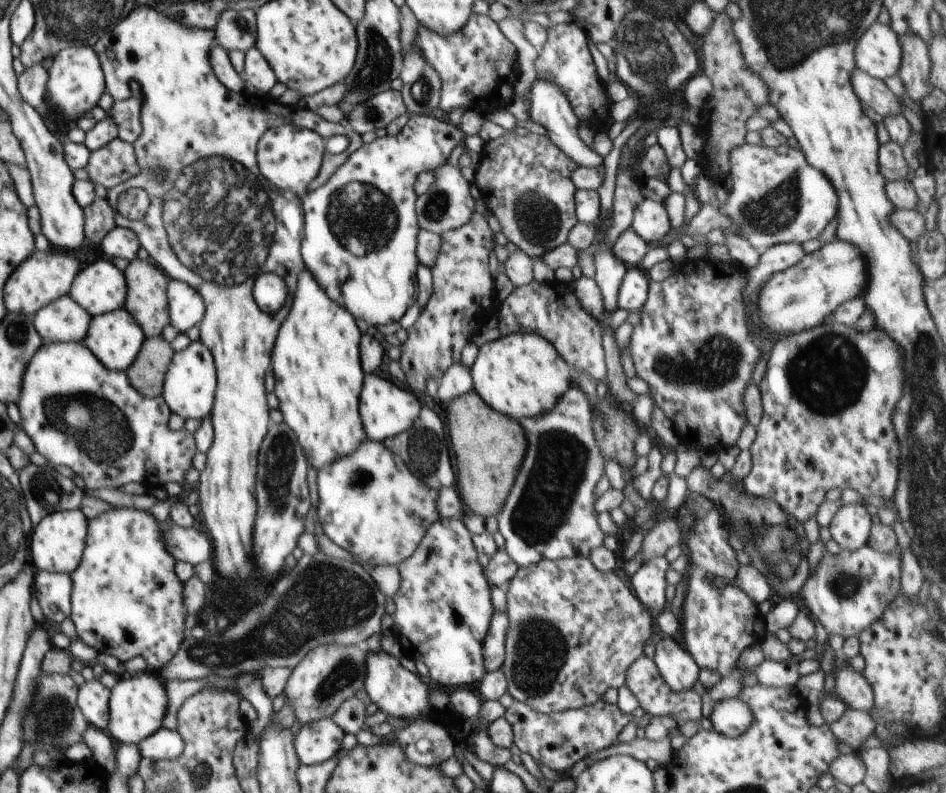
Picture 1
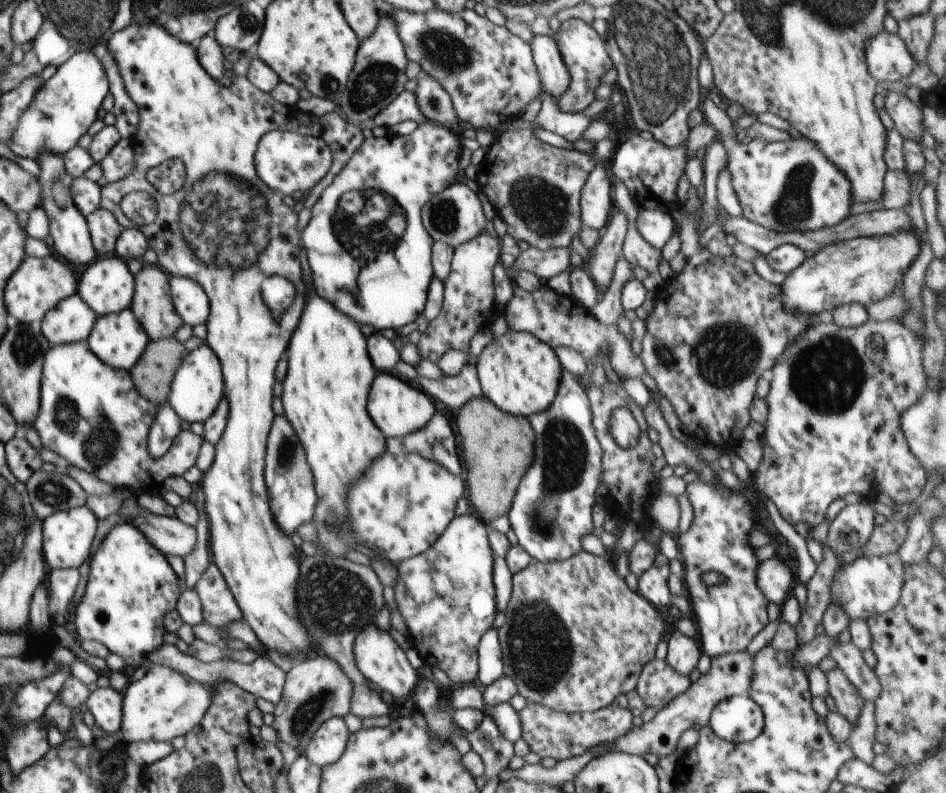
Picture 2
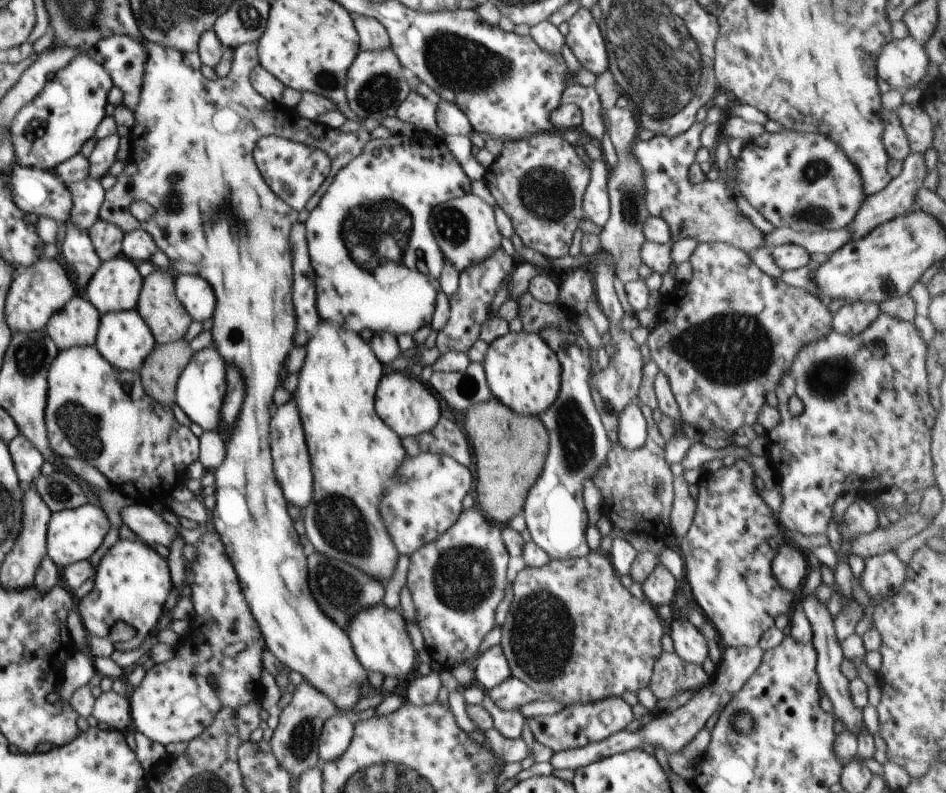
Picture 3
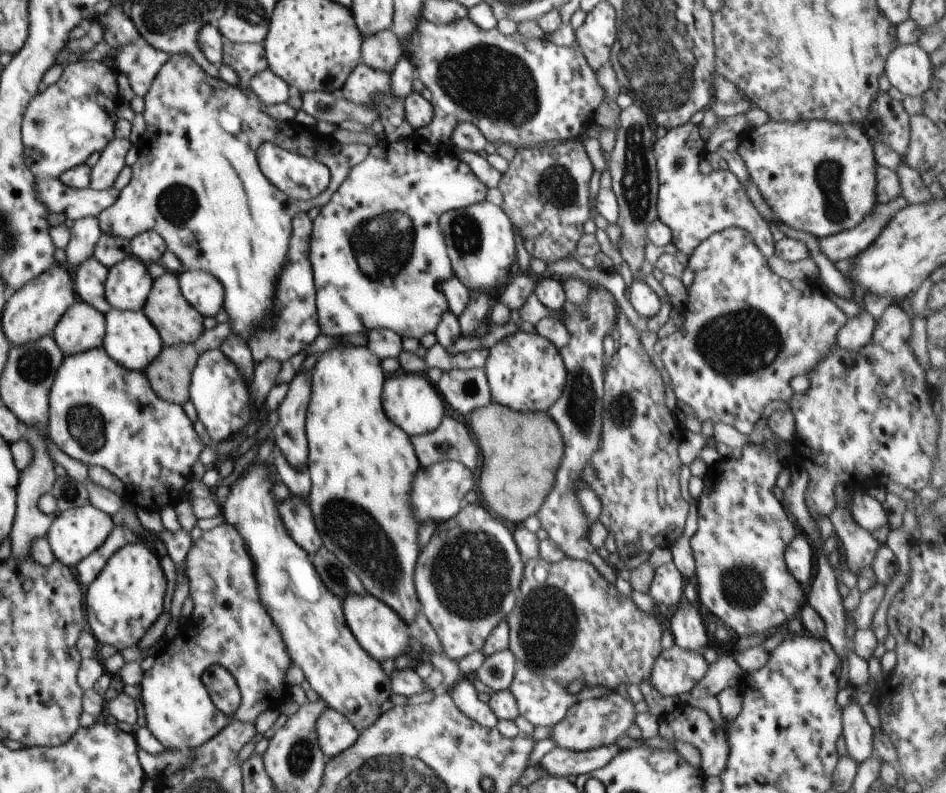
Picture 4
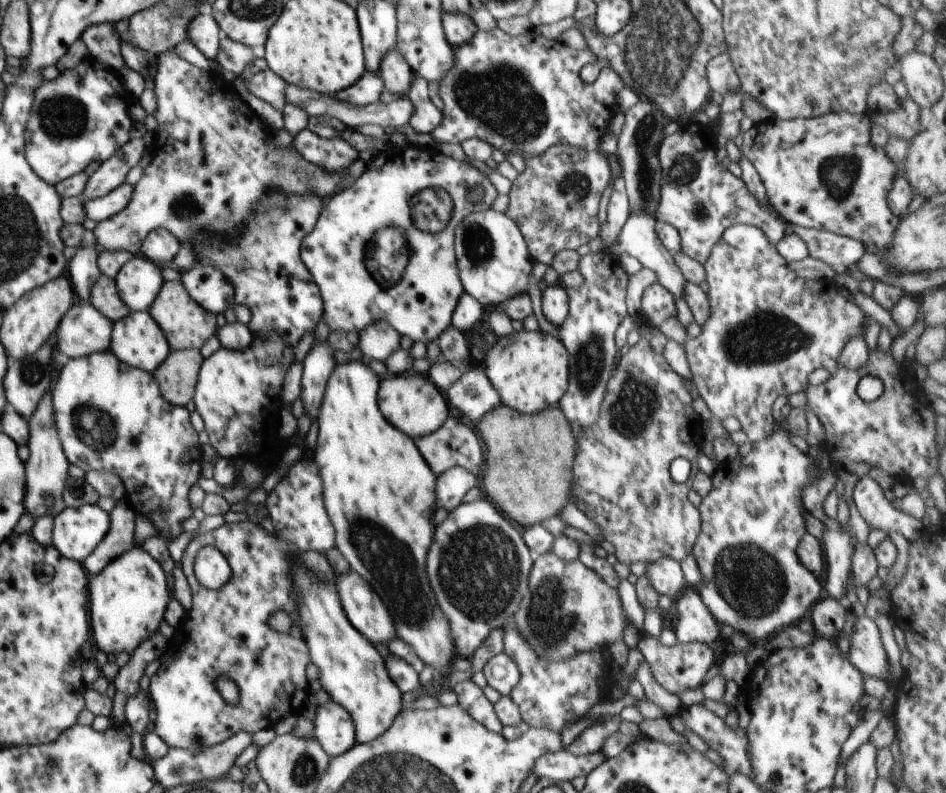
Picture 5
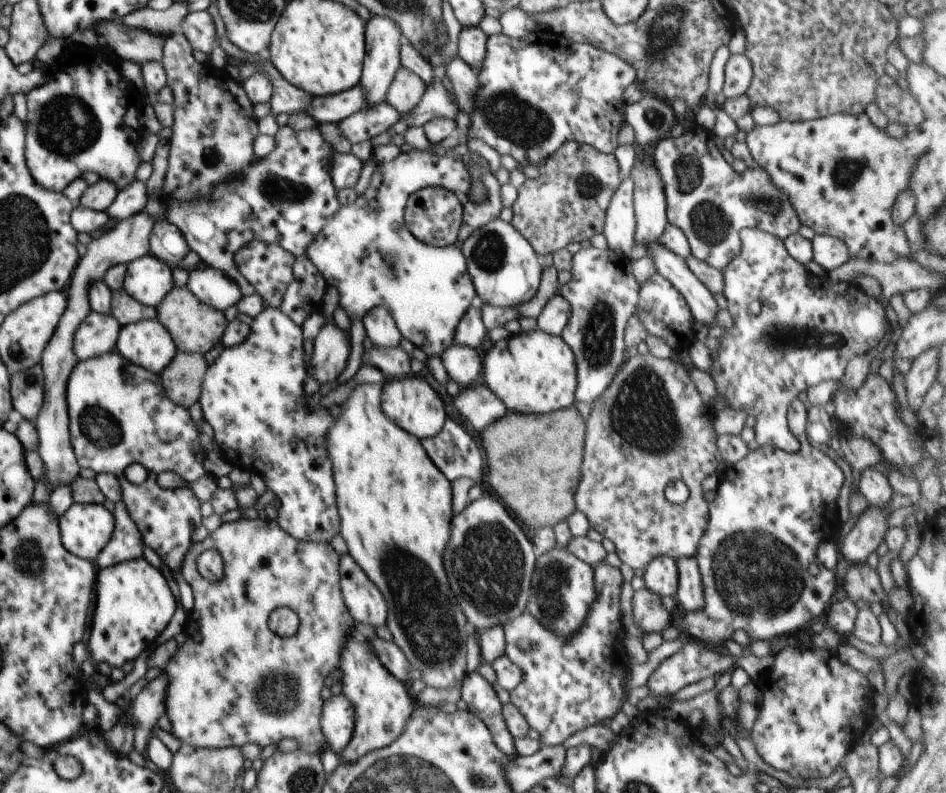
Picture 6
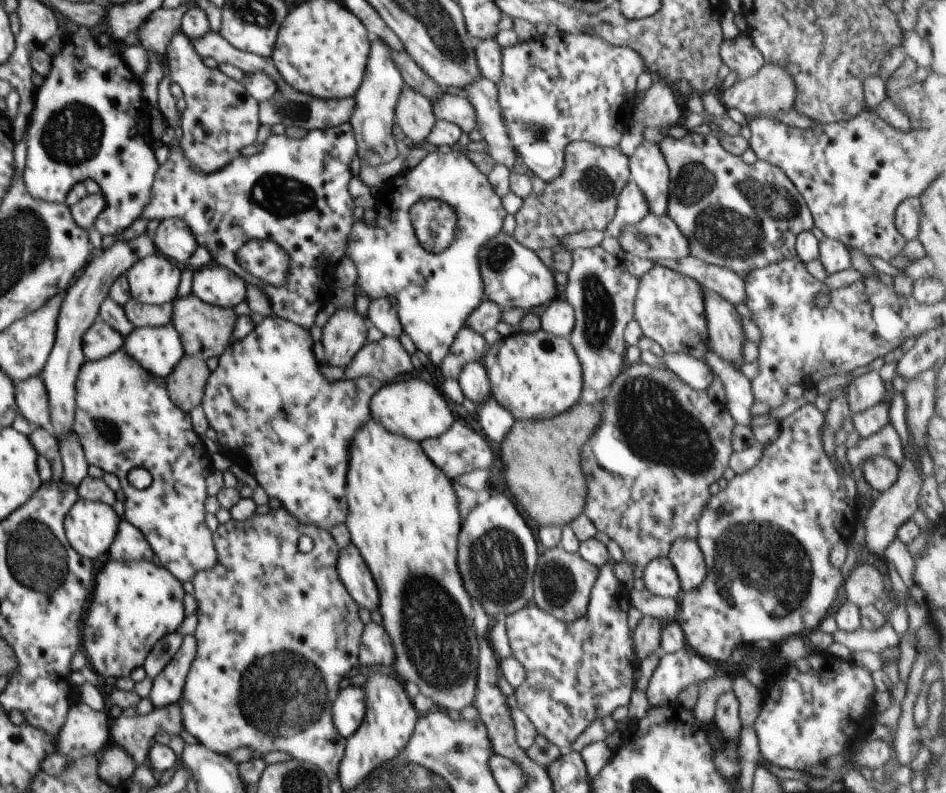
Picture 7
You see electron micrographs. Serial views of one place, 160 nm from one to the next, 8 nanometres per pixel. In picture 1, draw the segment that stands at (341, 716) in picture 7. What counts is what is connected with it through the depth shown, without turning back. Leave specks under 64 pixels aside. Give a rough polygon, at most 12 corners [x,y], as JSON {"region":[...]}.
{"region":[[332,717],[302,725],[295,753],[302,765],[337,754],[345,732]]}

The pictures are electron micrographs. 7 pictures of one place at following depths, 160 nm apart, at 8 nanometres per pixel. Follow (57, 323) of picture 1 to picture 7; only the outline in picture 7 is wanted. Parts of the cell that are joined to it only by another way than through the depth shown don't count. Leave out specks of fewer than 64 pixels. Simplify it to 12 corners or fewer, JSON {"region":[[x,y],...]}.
{"region":[[100,316],[84,333],[88,361],[123,348],[125,338]]}

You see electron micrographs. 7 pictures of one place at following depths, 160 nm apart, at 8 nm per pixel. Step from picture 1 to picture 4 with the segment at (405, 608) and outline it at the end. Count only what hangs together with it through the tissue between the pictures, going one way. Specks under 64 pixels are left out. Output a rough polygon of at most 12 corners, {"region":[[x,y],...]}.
{"region":[[480,504],[417,558],[421,612],[449,658],[515,609],[513,533]]}

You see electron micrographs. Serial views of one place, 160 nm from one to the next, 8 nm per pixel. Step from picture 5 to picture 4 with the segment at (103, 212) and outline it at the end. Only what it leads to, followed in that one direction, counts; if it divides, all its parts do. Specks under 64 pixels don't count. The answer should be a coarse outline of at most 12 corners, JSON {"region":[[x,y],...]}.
{"region":[[36,177],[35,193],[49,212],[70,220],[97,217],[121,193],[114,187],[73,189]]}

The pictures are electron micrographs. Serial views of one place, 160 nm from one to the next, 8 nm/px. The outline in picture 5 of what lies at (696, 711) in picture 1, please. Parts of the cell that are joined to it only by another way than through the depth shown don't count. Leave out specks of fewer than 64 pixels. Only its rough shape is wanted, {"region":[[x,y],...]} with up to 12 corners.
{"region":[[646,634],[636,649],[660,686],[675,695],[700,687],[712,648],[666,646]]}

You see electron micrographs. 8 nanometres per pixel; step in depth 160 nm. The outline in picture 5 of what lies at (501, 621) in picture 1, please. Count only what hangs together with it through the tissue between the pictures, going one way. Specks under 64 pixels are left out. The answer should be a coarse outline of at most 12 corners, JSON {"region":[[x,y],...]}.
{"region":[[504,652],[491,658],[482,673],[487,684],[510,694],[521,677]]}

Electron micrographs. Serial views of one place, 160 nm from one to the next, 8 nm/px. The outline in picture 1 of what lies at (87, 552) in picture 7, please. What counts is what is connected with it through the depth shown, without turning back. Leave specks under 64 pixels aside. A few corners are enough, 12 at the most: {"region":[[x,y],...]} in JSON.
{"region":[[82,509],[46,515],[29,534],[36,571],[71,573],[86,546]]}

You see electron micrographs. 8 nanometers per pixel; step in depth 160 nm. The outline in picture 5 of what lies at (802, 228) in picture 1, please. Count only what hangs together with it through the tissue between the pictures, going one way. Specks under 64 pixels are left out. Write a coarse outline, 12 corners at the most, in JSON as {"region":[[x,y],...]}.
{"region":[[848,111],[739,148],[788,224],[883,257],[899,166]]}

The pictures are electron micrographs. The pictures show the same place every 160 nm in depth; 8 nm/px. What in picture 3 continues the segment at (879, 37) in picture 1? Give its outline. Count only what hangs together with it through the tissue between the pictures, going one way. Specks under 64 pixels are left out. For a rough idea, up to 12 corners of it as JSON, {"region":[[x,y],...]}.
{"region":[[908,36],[886,43],[877,76],[903,92],[926,76],[924,43]]}

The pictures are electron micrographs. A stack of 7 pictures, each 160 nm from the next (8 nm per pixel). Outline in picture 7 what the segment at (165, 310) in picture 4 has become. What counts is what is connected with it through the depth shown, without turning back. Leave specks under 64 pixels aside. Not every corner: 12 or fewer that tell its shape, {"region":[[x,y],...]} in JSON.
{"region":[[194,294],[173,302],[186,355],[220,358],[232,344],[234,309]]}

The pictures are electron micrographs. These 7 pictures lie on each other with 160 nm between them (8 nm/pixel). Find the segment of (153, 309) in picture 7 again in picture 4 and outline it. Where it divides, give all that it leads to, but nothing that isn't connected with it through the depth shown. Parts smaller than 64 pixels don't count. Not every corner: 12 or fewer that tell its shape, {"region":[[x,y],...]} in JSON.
{"region":[[93,256],[73,275],[78,299],[102,314],[108,271]]}

